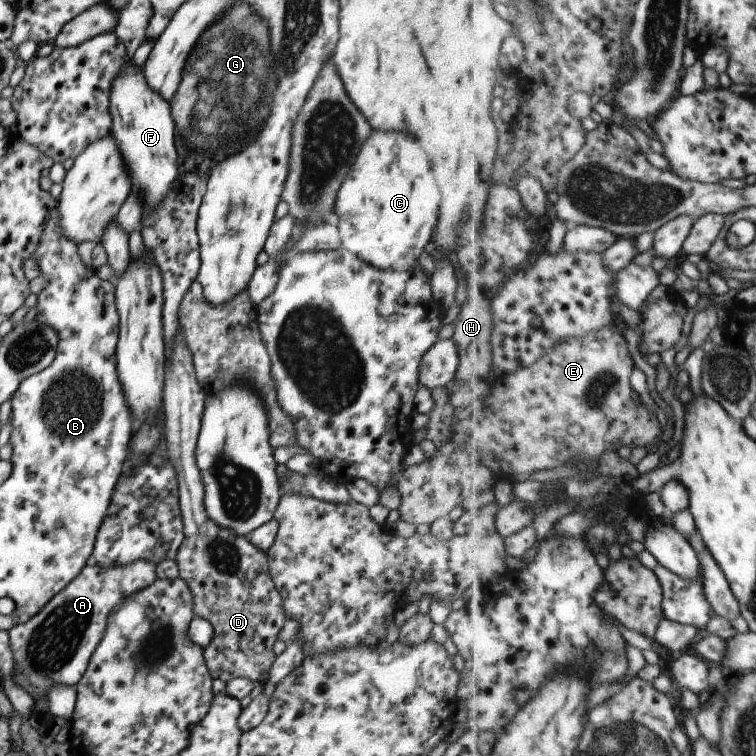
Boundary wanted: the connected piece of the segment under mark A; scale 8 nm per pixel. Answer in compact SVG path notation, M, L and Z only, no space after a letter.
M139 560L111 567L101 567L89 561L80 574L58 591L38 614L9 630L10 648L15 662L13 672L18 667L44 700L50 685L62 683L76 686L105 633L109 614L117 609L124 598L146 588L156 579L157 565L152 561Z

